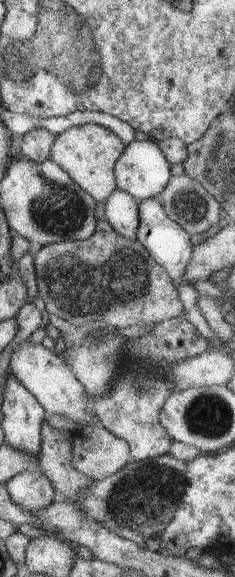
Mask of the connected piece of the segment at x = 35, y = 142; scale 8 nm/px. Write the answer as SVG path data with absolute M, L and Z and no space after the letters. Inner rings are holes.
M41 127L31 129L20 137L16 154L36 163L45 163L47 159L50 159L51 147L56 137L55 134Z

